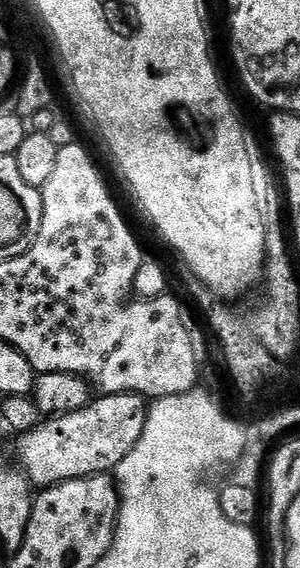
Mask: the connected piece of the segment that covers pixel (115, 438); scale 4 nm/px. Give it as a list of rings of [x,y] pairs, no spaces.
[[[102,394],[95,397],[89,406],[76,412],[47,417],[32,429],[17,435],[17,465],[22,467],[22,473],[30,479],[31,487],[34,488],[55,486],[64,480],[76,480],[93,474],[110,474],[117,471],[120,460],[124,460],[124,456],[132,452],[136,440],[140,440],[146,423],[147,409],[147,399],[140,394]]]

